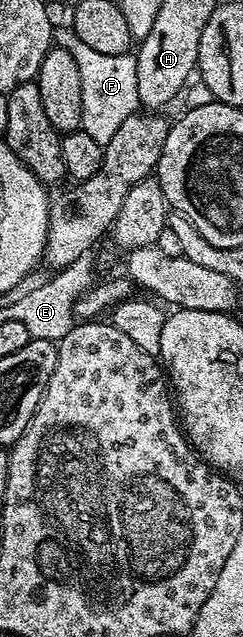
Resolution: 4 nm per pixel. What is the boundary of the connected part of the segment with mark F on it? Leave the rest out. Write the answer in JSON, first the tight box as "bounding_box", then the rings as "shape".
{"bounding_box":[55,28,139,147],"shape":[[[71,28],[58,29],[55,42],[71,52],[71,56],[75,56],[75,64],[79,68],[79,80],[83,84],[83,120],[80,130],[99,140],[99,144],[105,147],[111,136],[119,132],[119,124],[123,124],[127,116],[138,113],[139,80],[136,65],[132,61],[123,60],[122,56],[103,56],[95,52],[95,48],[83,44],[83,40],[79,40],[79,36]]]}

